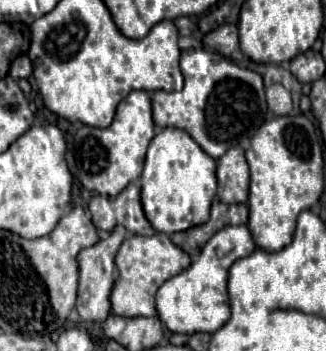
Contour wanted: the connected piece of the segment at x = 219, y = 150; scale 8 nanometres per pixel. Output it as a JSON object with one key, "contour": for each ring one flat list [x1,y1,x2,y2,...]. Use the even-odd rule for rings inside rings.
{"contour":[[187,49,181,53,181,71,185,87,179,93,157,91,153,95,153,121,159,127,177,127,187,131,201,149,219,159,227,149,245,145,249,137,265,123,267,103,259,73,237,67,207,49]]}

